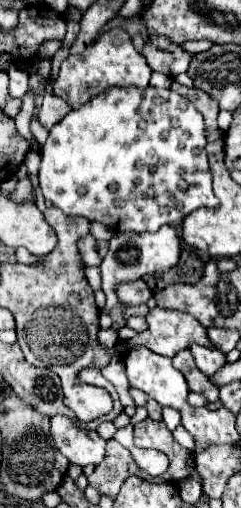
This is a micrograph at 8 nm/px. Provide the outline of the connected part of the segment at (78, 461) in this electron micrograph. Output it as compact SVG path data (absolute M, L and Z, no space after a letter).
M55 415L51 417L51 435L57 449L79 467L99 465L105 455L105 439L97 431L87 431L75 425L73 419Z

